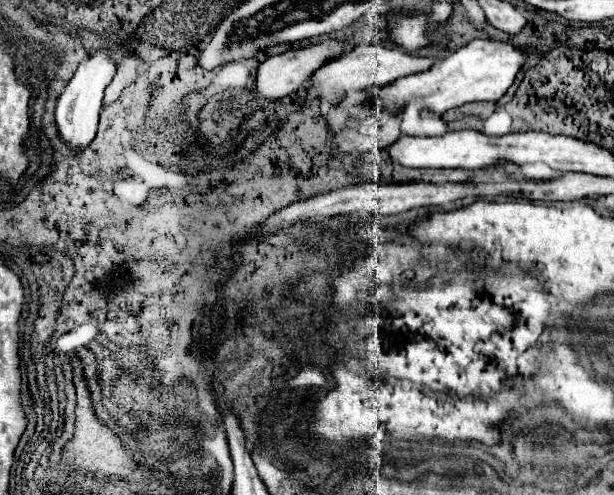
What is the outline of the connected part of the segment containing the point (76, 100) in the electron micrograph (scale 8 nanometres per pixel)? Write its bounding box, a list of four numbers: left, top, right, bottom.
[55,53,115,151]

